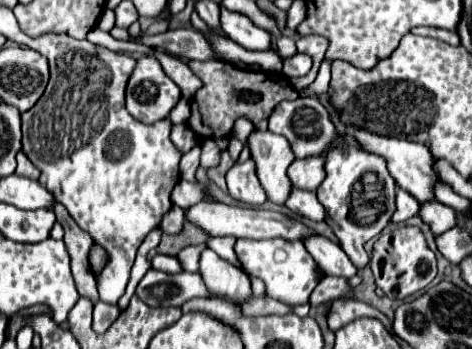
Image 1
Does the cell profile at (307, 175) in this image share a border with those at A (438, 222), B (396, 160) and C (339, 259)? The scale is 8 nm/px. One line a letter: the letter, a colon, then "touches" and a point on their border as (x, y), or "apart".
A: apart
B: apart
C: apart

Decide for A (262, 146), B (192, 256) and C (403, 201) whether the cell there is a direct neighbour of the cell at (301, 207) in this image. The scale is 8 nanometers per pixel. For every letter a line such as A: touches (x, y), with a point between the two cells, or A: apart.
A: touches (287, 198)
B: apart
C: apart

